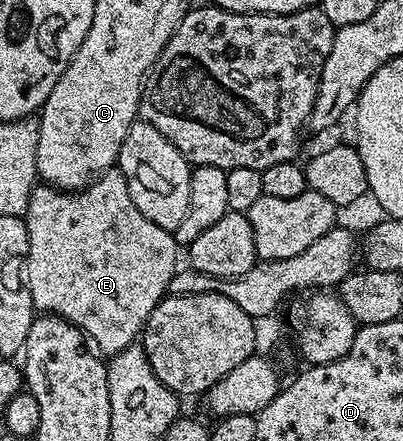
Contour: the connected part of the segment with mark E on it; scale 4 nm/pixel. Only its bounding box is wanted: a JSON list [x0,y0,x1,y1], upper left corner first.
[24,168,180,356]

